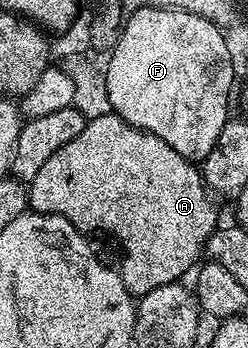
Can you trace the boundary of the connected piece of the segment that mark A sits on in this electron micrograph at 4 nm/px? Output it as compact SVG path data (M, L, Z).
M107 114L93 119L91 116L74 141L66 141L58 153L50 153L46 165L42 165L27 184L28 205L33 211L66 217L79 231L105 231L113 235L124 250L124 260L118 264L122 281L134 297L139 297L150 293L150 289L158 289L158 285L183 280L183 275L201 262L208 238L218 226L217 200L204 186L201 168L193 160L170 149L162 137L130 126L118 114Z

